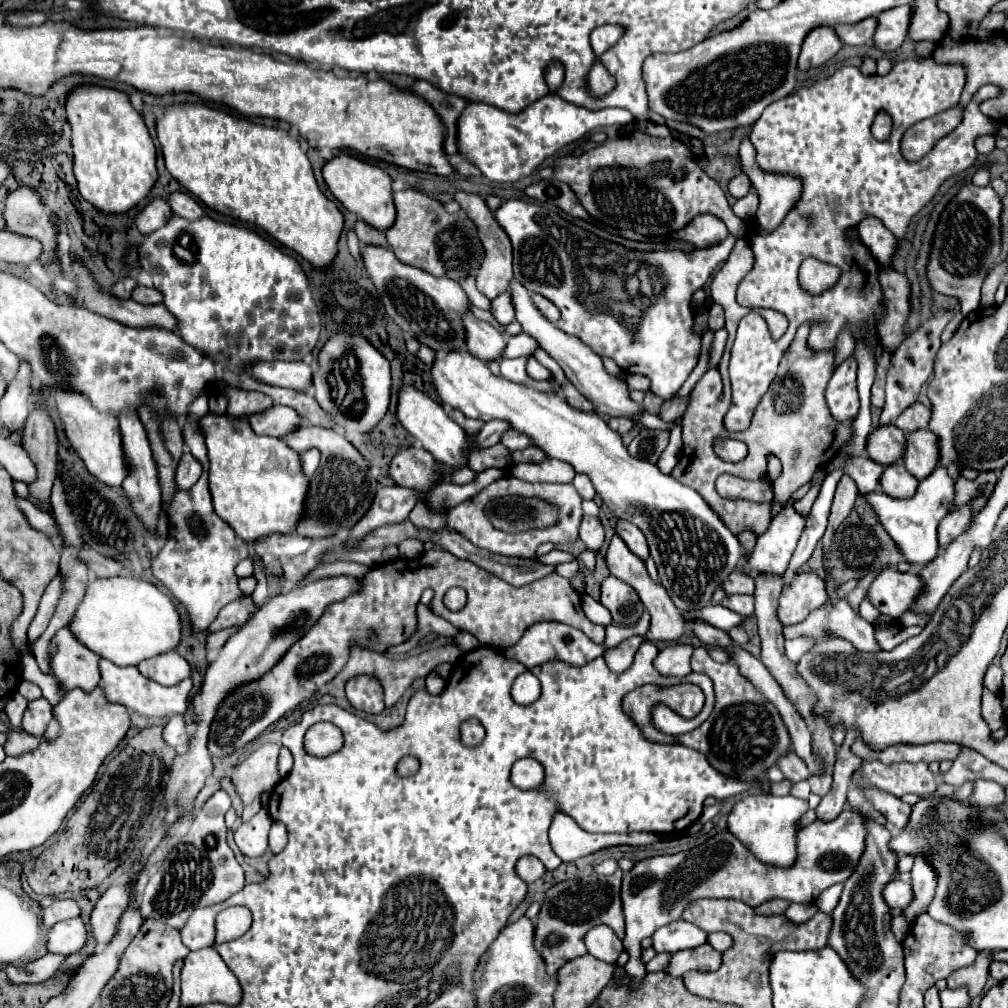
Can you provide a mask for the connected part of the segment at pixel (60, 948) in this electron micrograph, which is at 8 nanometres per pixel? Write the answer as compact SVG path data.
M80 918L62 920L60 924L54 924L48 928L46 934L46 950L52 954L68 956L84 946L86 940L86 926Z

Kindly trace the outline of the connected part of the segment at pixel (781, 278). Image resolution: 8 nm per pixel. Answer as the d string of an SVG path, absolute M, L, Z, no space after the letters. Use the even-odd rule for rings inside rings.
M932 58L926 60L902 60L898 64L892 66L892 70L884 76L874 74L874 76L864 76L860 74L858 68L840 68L834 76L830 76L828 80L816 82L810 88L800 88L796 94L790 94L774 104L770 104L764 114L758 118L758 122L754 124L752 130L752 144L758 152L756 162L760 164L760 168L764 170L774 170L774 172L790 172L802 178L804 182L804 190L800 200L796 202L796 206L788 212L788 216L784 218L784 222L772 232L772 234L762 234L758 228L754 228L754 234L748 236L752 252L754 252L754 266L738 284L738 304L740 306L748 306L748 308L772 308L782 312L788 318L788 330L782 338L782 346L778 346L778 354L772 354L772 360L766 362L766 366L762 362L756 362L756 376L750 378L734 378L732 380L732 408L726 414L726 428L728 430L744 430L750 424L752 418L752 408L758 404L758 400L762 398L762 394L768 390L768 384L774 380L776 376L776 366L784 354L784 350L790 346L796 328L804 322L810 322L810 342L808 346L814 350L830 350L834 346L836 334L842 328L844 322L852 324L852 332L854 336L862 336L860 332L860 324L868 322L872 326L872 330L868 332L868 336L872 338L872 350L878 344L878 334L876 334L876 322L882 314L880 308L880 300L882 300L882 290L878 284L878 262L874 260L874 256L870 254L870 250L862 244L862 242L850 242L846 238L846 230L848 228L856 228L858 222L866 216L876 216L878 220L882 220L882 224L898 238L904 236L906 226L910 222L910 218L936 194L938 186L948 178L954 176L966 168L970 168L976 162L976 148L974 148L974 140L980 134L994 134L998 124L984 116L978 110L980 100L988 100L992 96L996 96L996 88L994 86L986 86L982 88L976 98L962 110L962 122L958 126L958 130L950 132L944 140L938 140L938 144L934 146L934 150L924 156L924 160L920 162L906 162L900 154L900 148L896 148L896 144L900 144L902 134L916 122L936 116L940 112L946 112L950 108L956 108L960 102L960 92L964 88L964 68L958 64L936 64ZM878 110L886 110L892 120L892 134L888 140L880 142L870 134L870 126L872 120L876 116ZM814 256L820 262L832 264L840 268L840 278L838 282L824 290L818 296L808 294L800 282L798 282L798 270L804 258Z

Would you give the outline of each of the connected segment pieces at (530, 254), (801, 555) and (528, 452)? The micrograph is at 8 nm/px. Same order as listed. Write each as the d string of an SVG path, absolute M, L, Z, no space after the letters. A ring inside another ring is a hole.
M506 200L506 202L502 202L502 206L494 212L494 216L496 216L498 224L500 224L500 226L506 230L506 234L510 236L512 246L514 246L514 278L520 280L520 284L524 284L524 288L528 288L528 292L546 292L546 298L552 300L552 302L560 308L562 318L556 322L556 328L560 328L562 332L568 332L570 336L576 336L578 340L582 340L584 344L588 344L598 356L610 356L622 370L644 374L644 376L650 380L652 394L660 396L662 400L670 400L670 398L674 398L674 396L678 394L678 390L682 388L682 384L686 382L686 378L690 376L690 372L694 370L694 366L698 364L700 346L702 346L702 338L696 336L696 332L694 332L694 320L696 320L696 316L694 316L694 310L692 310L692 306L690 306L690 304L692 304L692 294L694 294L698 288L702 288L702 286L708 282L710 274L718 268L718 264L722 264L722 262L728 258L728 254L730 254L732 246L736 244L736 240L746 236L748 224L744 224L738 234L728 234L726 240L722 240L720 244L708 246L708 248L694 248L694 250L690 250L690 252L680 250L680 248L664 248L664 250L652 250L652 252L638 252L638 250L628 250L628 248L624 248L624 246L620 246L620 244L602 240L602 238L598 238L596 234L592 234L592 232L588 232L588 230L584 230L584 228L580 228L580 226L564 220L560 214L548 212L546 208L542 208L542 206L538 206L538 204L532 204L532 202Z
M830 472L830 474L824 478L824 482L822 482L822 486L820 486L820 494L818 494L818 498L816 498L816 502L814 502L808 518L806 518L808 524L806 524L800 540L798 540L796 552L794 552L794 556L792 556L792 560L790 560L790 566L788 566L786 574L784 574L786 584L792 582L792 576L794 576L794 574L800 570L800 566L810 558L816 542L824 536L824 530L826 530L826 526L828 526L828 516L830 516L830 506L832 506L834 490L836 490L836 472Z
M534 446L524 448L524 450L516 450L516 452L512 452L512 456L514 456L516 464L518 462L540 462L540 460L548 458L548 456L544 456L544 452L540 452L540 448L534 448Z

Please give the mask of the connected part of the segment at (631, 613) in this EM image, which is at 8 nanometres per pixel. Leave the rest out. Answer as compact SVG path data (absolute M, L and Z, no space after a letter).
M608 576L602 582L600 602L610 610L612 622L620 626L634 626L642 616L642 600L636 590L614 576Z

